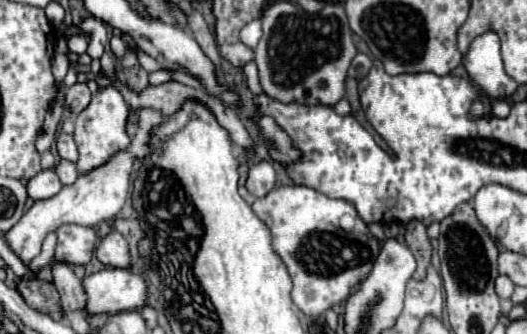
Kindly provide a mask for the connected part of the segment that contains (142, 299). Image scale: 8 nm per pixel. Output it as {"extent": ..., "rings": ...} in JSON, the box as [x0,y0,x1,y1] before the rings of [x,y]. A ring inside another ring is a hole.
{"extent":[82,268,146,314],"rings":[[[104,268],[100,272],[94,272],[82,280],[84,292],[88,296],[86,300],[86,312],[92,314],[114,314],[124,310],[138,310],[146,304],[146,286],[144,278],[124,270],[124,268]]]}

